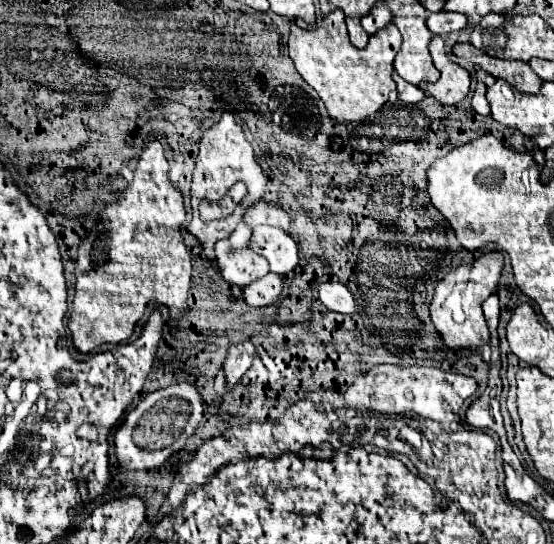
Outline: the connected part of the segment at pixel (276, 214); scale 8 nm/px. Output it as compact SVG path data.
M261 199L259 203L251 205L243 217L243 221L249 225L249 227L255 227L255 225L273 225L273 227L279 227L283 229L285 233L289 231L290 218L277 203L269 203L265 199Z

